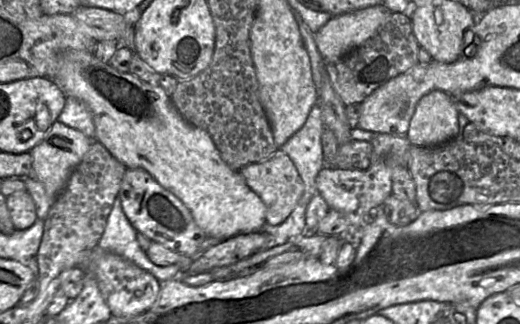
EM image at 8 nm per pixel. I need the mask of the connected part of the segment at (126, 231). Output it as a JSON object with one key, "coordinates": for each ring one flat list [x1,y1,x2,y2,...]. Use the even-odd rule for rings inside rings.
{"coordinates":[[117,196,97,247,128,259,152,274,159,282,176,278,182,273,177,265,162,267,152,263,138,244,136,236,137,231,126,218]]}

